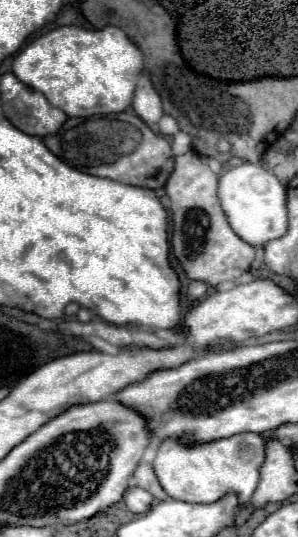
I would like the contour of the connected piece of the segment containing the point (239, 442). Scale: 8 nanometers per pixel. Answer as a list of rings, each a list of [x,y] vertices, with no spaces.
[[[244,432],[194,446],[186,446],[178,438],[166,438],[158,446],[154,458],[154,472],[164,492],[174,500],[210,504],[220,500],[228,490],[234,490],[238,494],[238,500],[244,504],[250,500],[252,492],[258,486],[258,466],[262,464],[262,460],[264,440],[260,434],[254,432]]]

